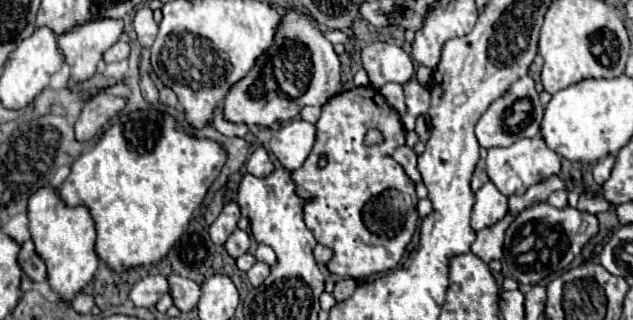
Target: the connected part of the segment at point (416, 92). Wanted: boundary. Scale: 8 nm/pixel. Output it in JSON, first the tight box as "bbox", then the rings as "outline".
{"bbox":[403,78,429,130],"outline":[[[413,78],[403,86],[403,92],[405,92],[405,104],[407,104],[407,112],[403,116],[403,126],[405,126],[405,130],[415,130],[417,116],[427,114],[427,110],[429,110],[429,90]]]}

